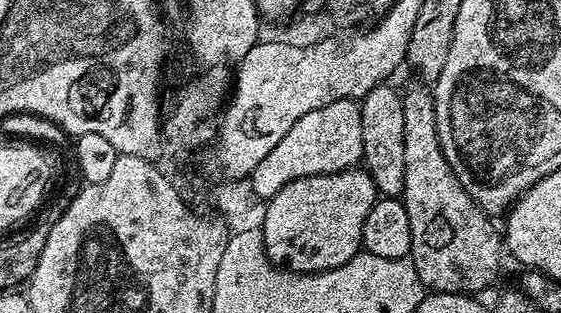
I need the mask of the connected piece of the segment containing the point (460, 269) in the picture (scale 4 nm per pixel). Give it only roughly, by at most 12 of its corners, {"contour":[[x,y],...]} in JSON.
{"contour":[[431,85],[401,89],[409,260],[423,289],[482,294],[500,228],[460,186]]}

